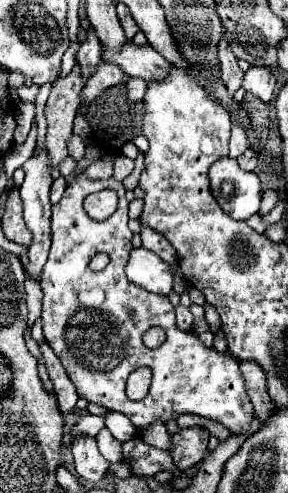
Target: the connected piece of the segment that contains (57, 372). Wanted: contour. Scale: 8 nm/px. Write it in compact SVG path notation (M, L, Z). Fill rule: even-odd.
M47 343L41 345L41 353L43 353L43 359L47 363L47 369L49 369L49 377L53 381L53 387L55 387L59 409L61 409L61 413L69 413L75 407L77 399L79 399L79 395L75 391L75 385L71 383L71 379L67 377L61 361L57 359L57 355L51 351L51 347Z

